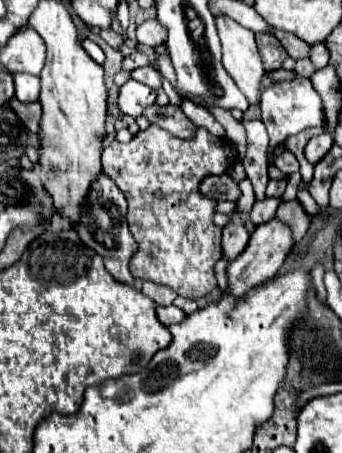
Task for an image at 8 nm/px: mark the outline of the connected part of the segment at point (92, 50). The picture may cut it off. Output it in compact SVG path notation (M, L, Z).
M84 39L84 41L82 41L82 47L84 47L84 51L86 51L86 53L96 61L96 63L100 63L100 65L104 63L104 53L102 53L102 49L100 49L94 41Z

